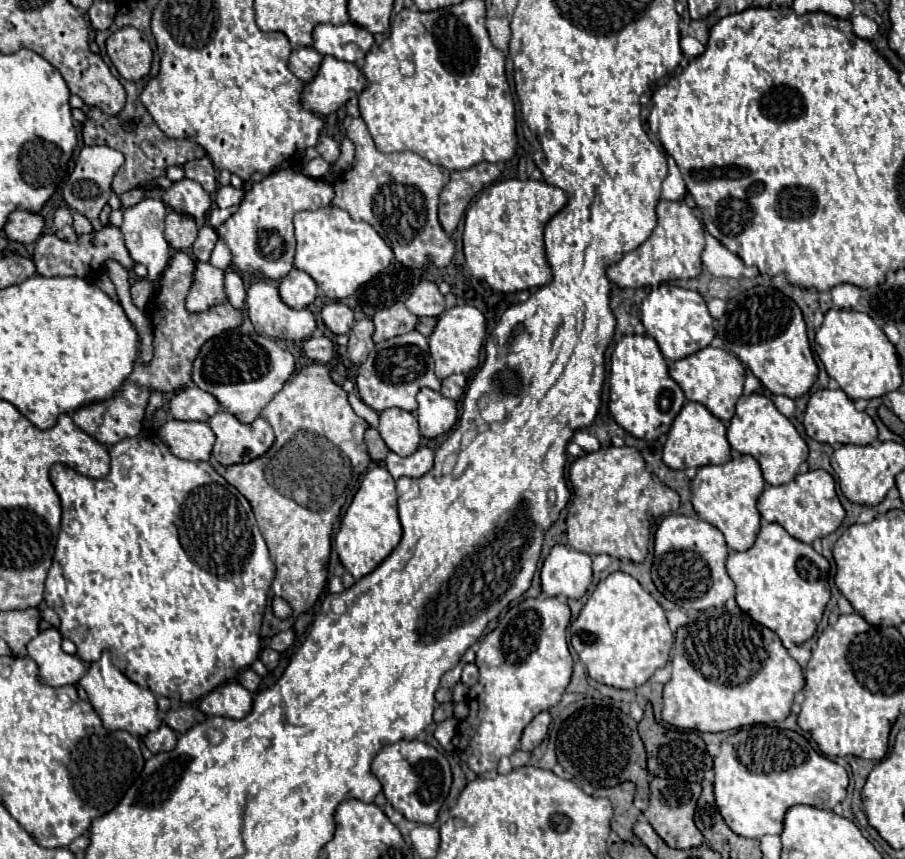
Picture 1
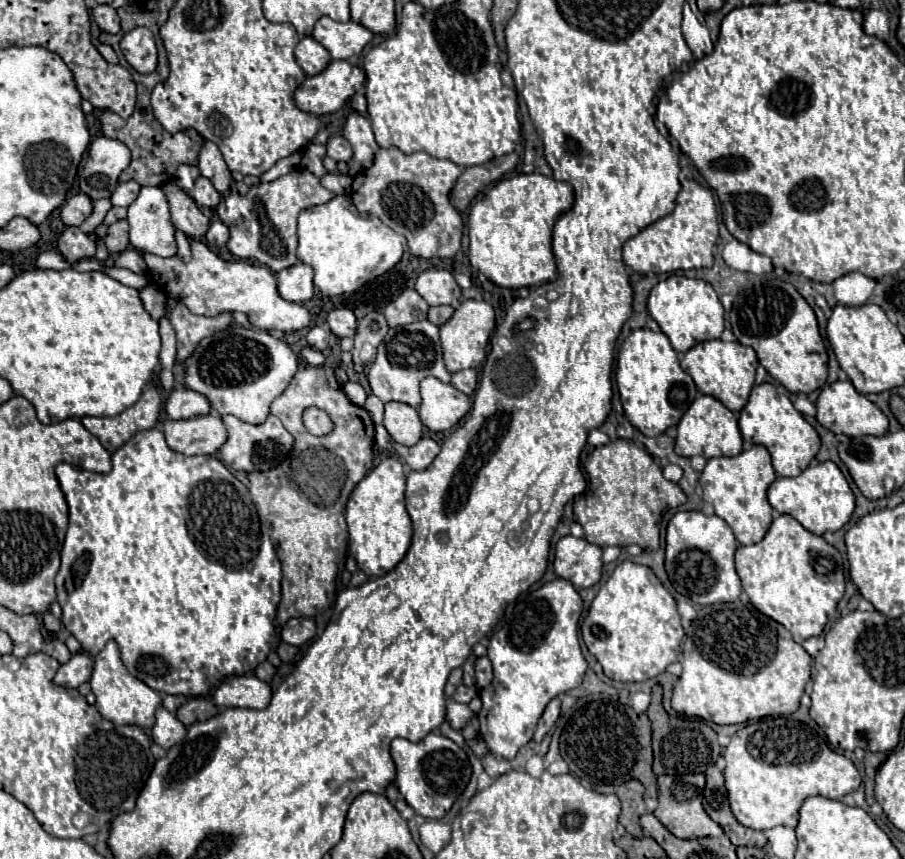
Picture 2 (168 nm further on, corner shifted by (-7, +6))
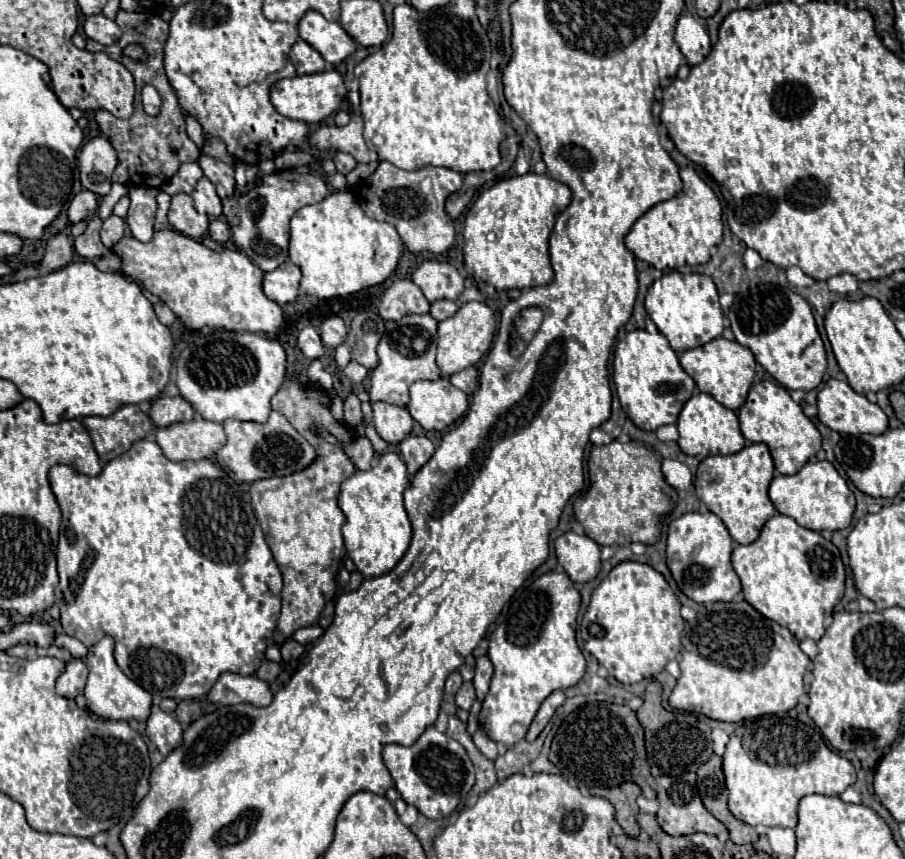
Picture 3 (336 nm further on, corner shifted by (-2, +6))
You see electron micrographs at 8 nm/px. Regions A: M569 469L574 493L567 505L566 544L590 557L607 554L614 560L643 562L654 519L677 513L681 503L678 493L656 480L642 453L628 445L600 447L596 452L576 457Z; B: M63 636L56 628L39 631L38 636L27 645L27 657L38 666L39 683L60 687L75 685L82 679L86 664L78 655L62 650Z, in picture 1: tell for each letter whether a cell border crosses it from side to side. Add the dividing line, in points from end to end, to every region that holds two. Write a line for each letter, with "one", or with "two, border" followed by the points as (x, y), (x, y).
A: one
B: one

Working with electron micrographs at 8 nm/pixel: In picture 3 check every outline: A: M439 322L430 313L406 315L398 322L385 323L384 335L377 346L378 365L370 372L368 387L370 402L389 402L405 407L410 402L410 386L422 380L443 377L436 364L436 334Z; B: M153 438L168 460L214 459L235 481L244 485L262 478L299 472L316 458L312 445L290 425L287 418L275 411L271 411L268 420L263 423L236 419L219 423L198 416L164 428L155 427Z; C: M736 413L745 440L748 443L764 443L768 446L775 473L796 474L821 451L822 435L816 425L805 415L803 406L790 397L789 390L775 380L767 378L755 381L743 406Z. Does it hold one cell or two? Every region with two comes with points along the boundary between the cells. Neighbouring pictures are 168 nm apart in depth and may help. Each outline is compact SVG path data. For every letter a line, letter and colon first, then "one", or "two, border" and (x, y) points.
A: one
B: two, border (221, 422), (225, 441), (215, 452), (214, 458)
C: one

